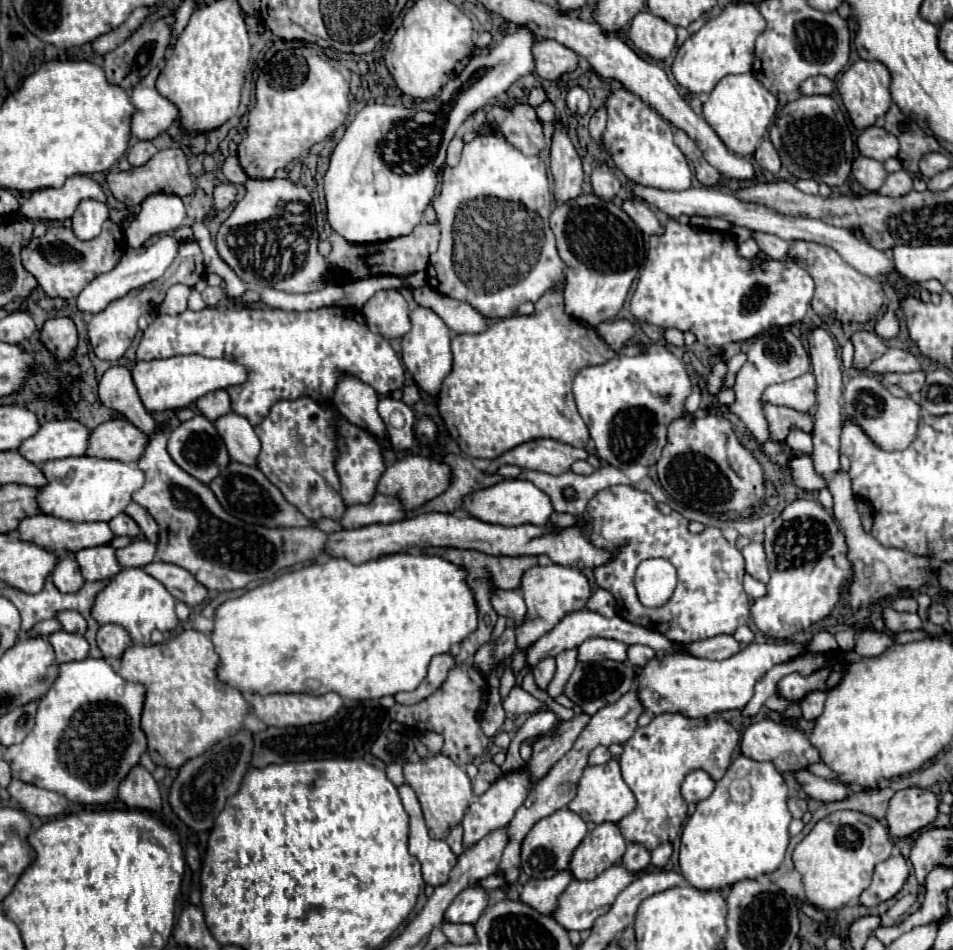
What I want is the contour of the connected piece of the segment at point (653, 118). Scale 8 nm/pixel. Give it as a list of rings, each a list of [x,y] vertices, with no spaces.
[[[628,90],[612,92],[606,100],[606,108],[608,126],[604,132],[604,144],[614,164],[626,174],[626,178],[658,190],[680,192],[690,186],[692,172],[686,156],[672,140],[672,124],[668,120],[658,116],[648,104]]]

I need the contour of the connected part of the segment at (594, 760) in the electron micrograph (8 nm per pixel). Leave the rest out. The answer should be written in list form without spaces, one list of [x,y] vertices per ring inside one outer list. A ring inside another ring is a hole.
[[[596,746],[596,748],[590,752],[588,764],[590,764],[590,766],[596,766],[596,764],[606,764],[610,758],[612,758],[612,754],[608,752],[608,748],[606,748],[606,746]]]

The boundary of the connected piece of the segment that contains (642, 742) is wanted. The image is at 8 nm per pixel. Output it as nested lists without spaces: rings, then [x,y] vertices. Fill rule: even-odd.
[[[660,714],[622,744],[620,770],[624,782],[636,796],[636,808],[616,826],[628,842],[644,844],[648,850],[670,842],[682,830],[688,808],[680,808],[680,784],[692,770],[706,770],[720,780],[730,766],[730,756],[738,746],[738,732],[724,720],[690,720],[682,714]]]

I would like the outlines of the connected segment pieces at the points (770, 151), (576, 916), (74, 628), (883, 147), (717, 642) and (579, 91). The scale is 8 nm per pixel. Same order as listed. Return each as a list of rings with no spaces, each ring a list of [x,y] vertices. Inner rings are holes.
[[[764,138],[762,144],[756,148],[754,160],[758,162],[760,168],[764,168],[764,170],[768,170],[768,172],[772,172],[772,174],[776,174],[776,172],[780,170],[780,158],[778,158],[778,152],[774,150],[774,146],[772,146],[772,142],[770,142],[768,138]]]
[[[614,864],[608,870],[604,870],[600,876],[596,876],[594,880],[572,880],[572,884],[568,884],[568,888],[560,894],[560,904],[556,906],[556,912],[552,912],[552,918],[564,926],[566,930],[588,930],[592,928],[594,920],[602,914],[606,914],[612,906],[612,902],[616,900],[616,896],[632,882],[636,880],[636,874],[630,874],[622,864]]]
[[[72,610],[58,612],[54,618],[60,622],[64,632],[72,632],[72,634],[80,634],[80,636],[86,632],[86,620],[78,612],[72,612]]]
[[[880,126],[866,128],[858,136],[856,146],[858,146],[862,156],[868,156],[868,158],[874,158],[874,160],[880,160],[880,162],[884,162],[888,158],[896,158],[898,150],[900,150],[896,136],[892,136],[890,132],[886,132]]]
[[[720,634],[720,636],[708,638],[708,640],[698,640],[696,644],[686,644],[684,648],[686,648],[686,652],[690,652],[694,656],[702,656],[702,658],[710,658],[710,660],[724,660],[742,650],[740,642],[734,640],[734,636],[730,636],[730,634]]]
[[[580,86],[574,88],[574,96],[570,94],[570,98],[566,98],[566,104],[570,108],[572,114],[578,114],[578,116],[584,116],[590,108],[590,98],[588,98],[588,92]]]

